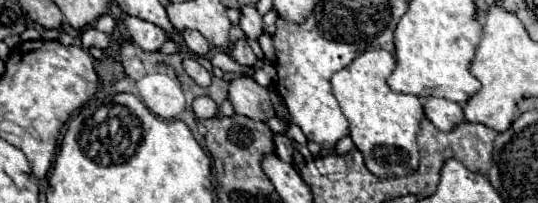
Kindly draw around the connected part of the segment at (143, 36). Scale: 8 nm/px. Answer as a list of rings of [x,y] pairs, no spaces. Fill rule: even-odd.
[[[124,17],[124,25],[128,29],[130,39],[136,45],[140,45],[144,51],[158,51],[162,43],[170,39],[170,35],[164,29],[138,17]]]

